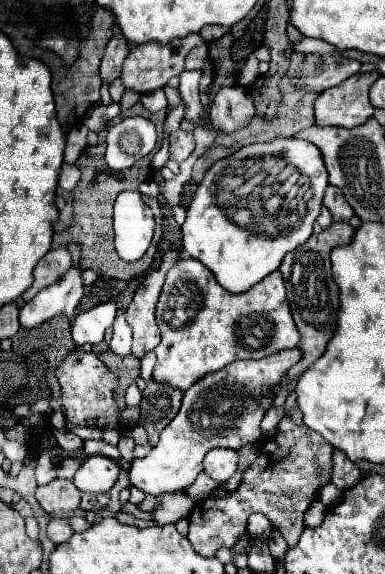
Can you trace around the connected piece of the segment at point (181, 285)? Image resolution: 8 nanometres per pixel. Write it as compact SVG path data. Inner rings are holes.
M194 258L178 260L168 270L166 282L164 282L164 288L160 292L160 300L156 306L156 324L160 328L162 342L156 348L158 362L156 362L152 376L180 390L188 390L202 376L214 370L220 370L234 360L266 358L284 348L296 348L300 340L298 328L294 326L294 318L290 314L290 306L286 300L286 288L284 288L284 280L280 272L274 272L274 276L266 276L266 280L250 288L250 292L240 292L238 296L234 296L232 292L226 292L214 280L214 274L206 266L198 264L198 260Z

